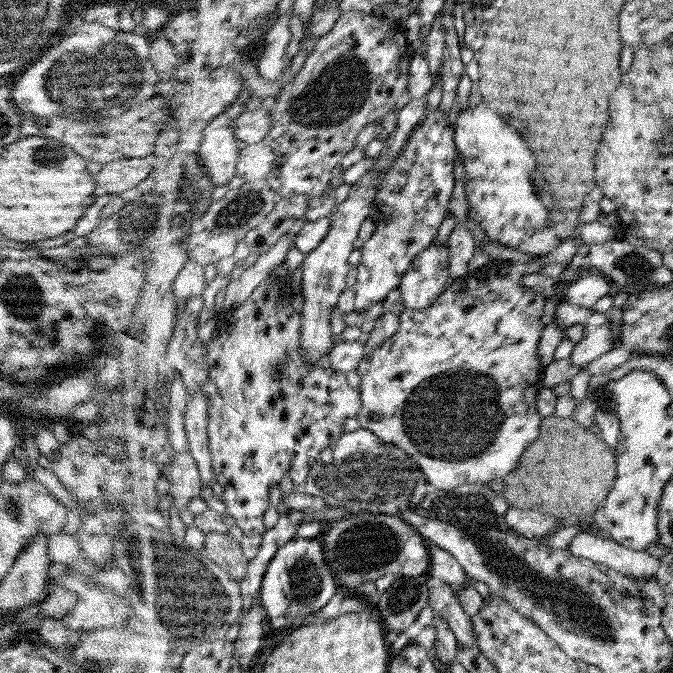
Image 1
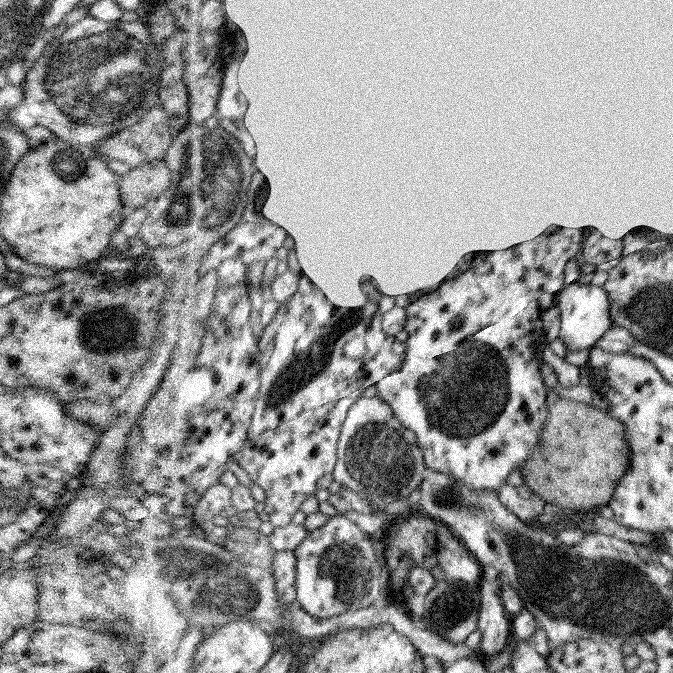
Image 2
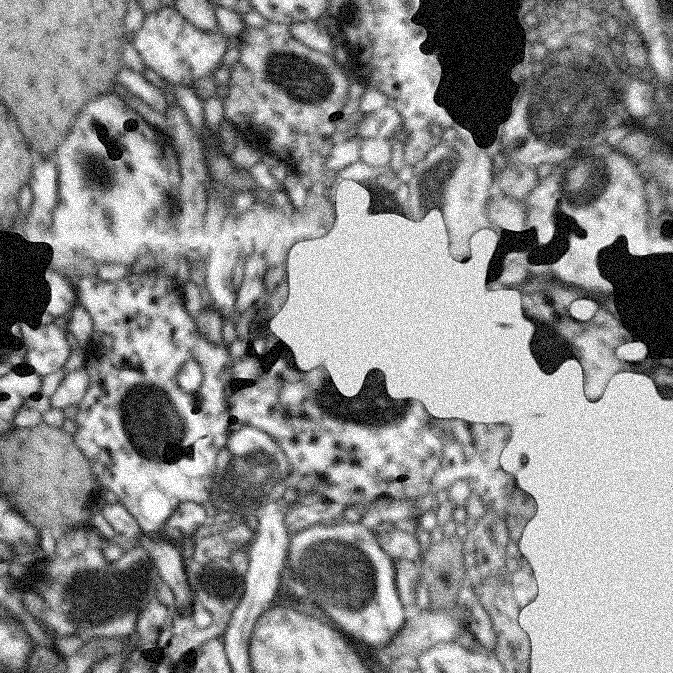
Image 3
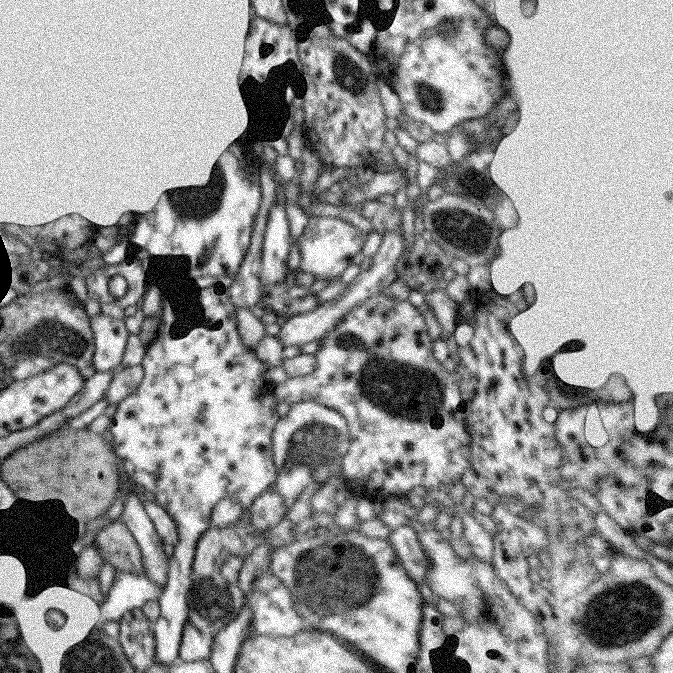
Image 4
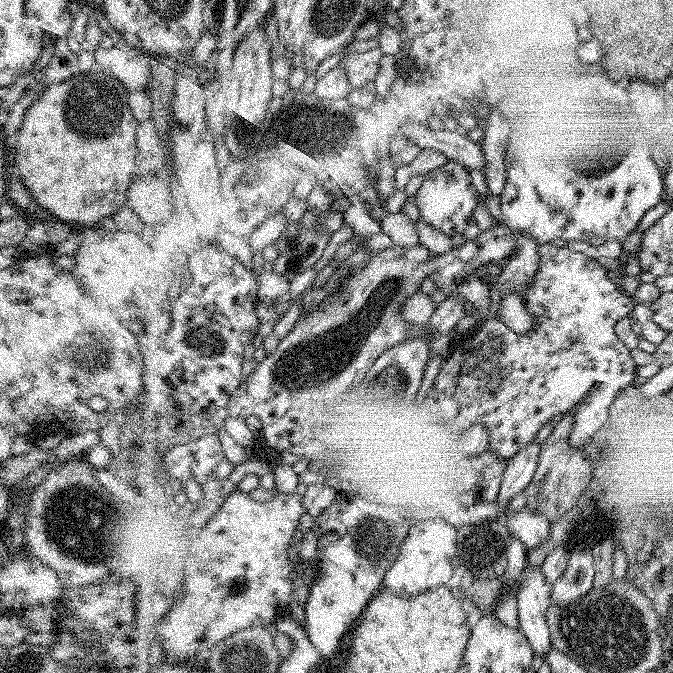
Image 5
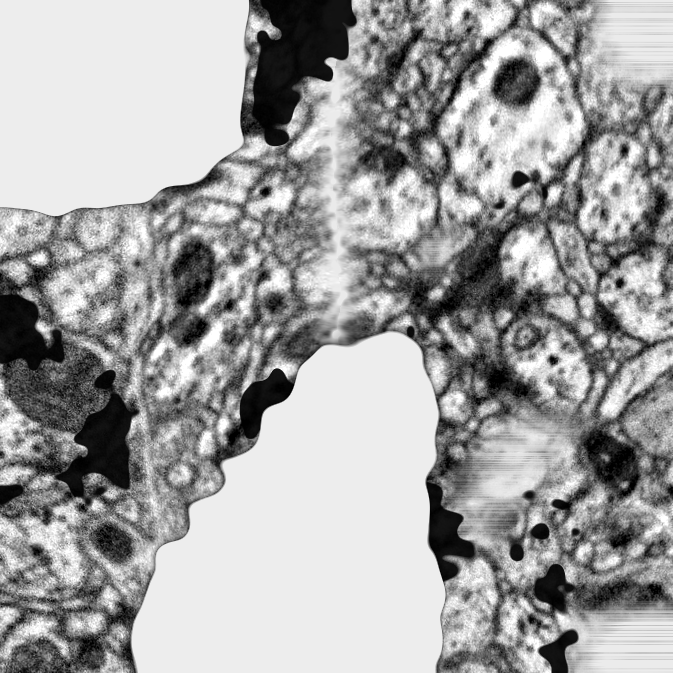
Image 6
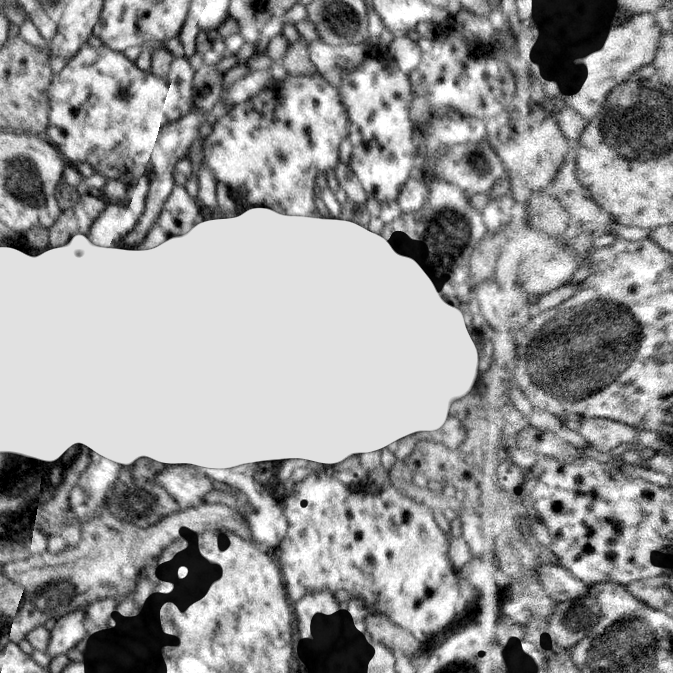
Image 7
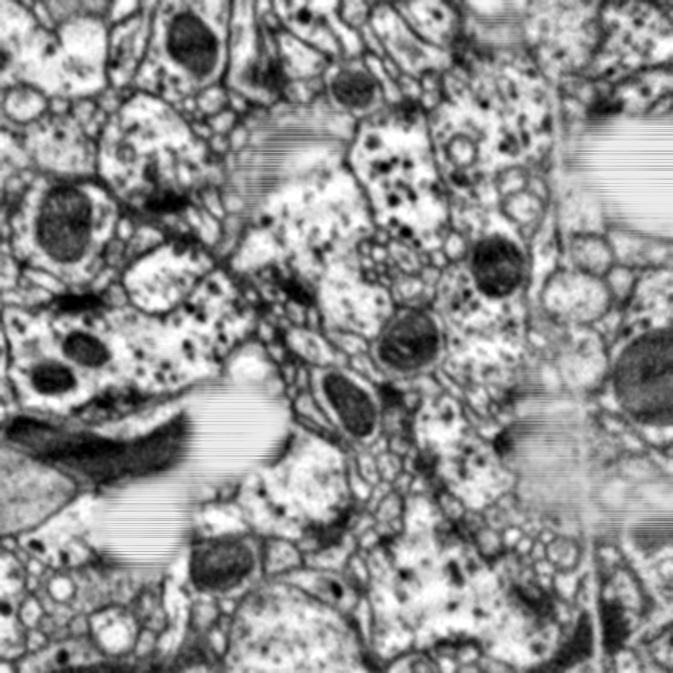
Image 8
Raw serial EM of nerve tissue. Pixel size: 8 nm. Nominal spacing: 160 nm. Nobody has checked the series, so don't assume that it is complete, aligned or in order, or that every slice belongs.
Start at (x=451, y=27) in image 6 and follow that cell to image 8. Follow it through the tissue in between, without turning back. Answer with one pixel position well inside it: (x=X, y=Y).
(x=188, y=50)

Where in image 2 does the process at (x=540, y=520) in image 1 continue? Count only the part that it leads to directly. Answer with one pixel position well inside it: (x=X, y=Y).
(x=524, y=503)

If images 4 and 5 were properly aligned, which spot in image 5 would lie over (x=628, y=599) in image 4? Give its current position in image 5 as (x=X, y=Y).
(x=73, y=505)

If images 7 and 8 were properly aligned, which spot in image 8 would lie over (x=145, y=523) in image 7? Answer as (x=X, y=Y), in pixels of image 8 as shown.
(x=238, y=587)

